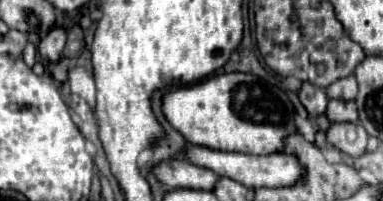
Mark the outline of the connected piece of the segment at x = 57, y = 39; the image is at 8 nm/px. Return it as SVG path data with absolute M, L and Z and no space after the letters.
M55 27L55 31L49 31L41 43L39 43L39 55L47 63L57 63L61 59L61 51L65 47L65 31L61 27Z

